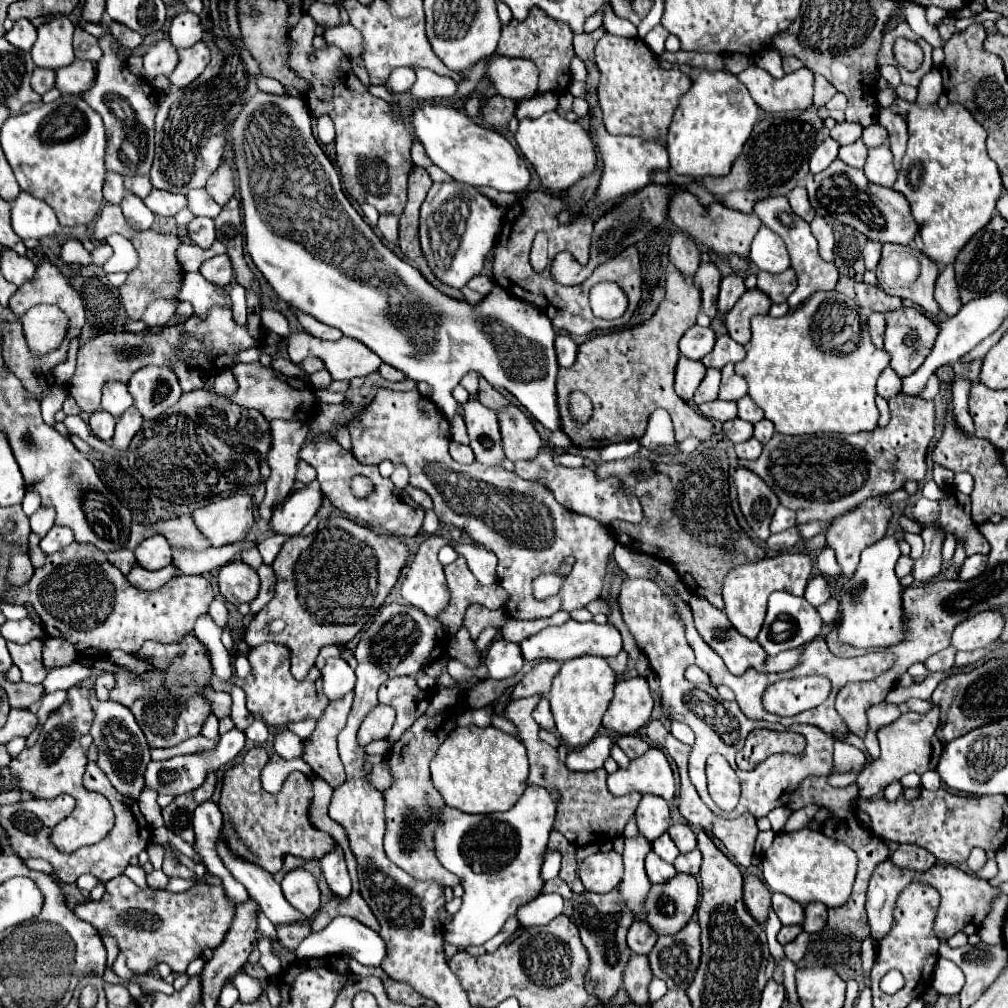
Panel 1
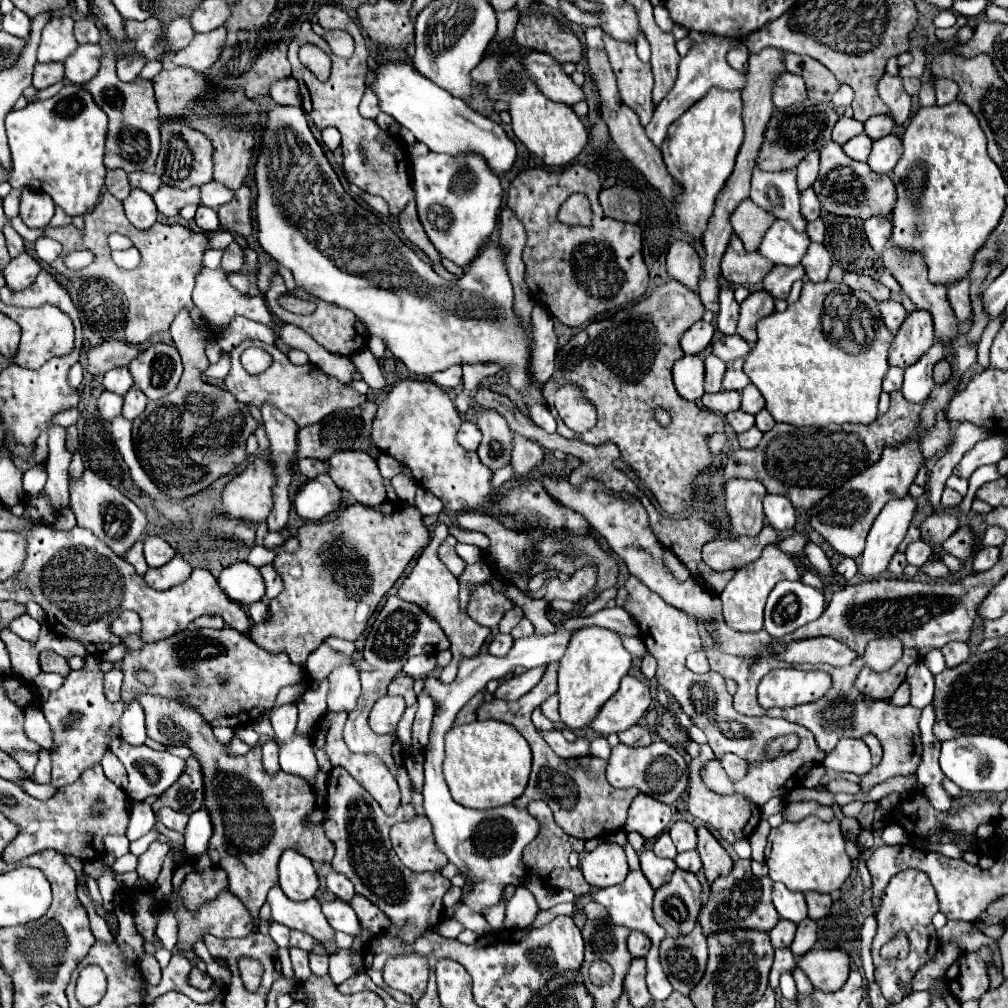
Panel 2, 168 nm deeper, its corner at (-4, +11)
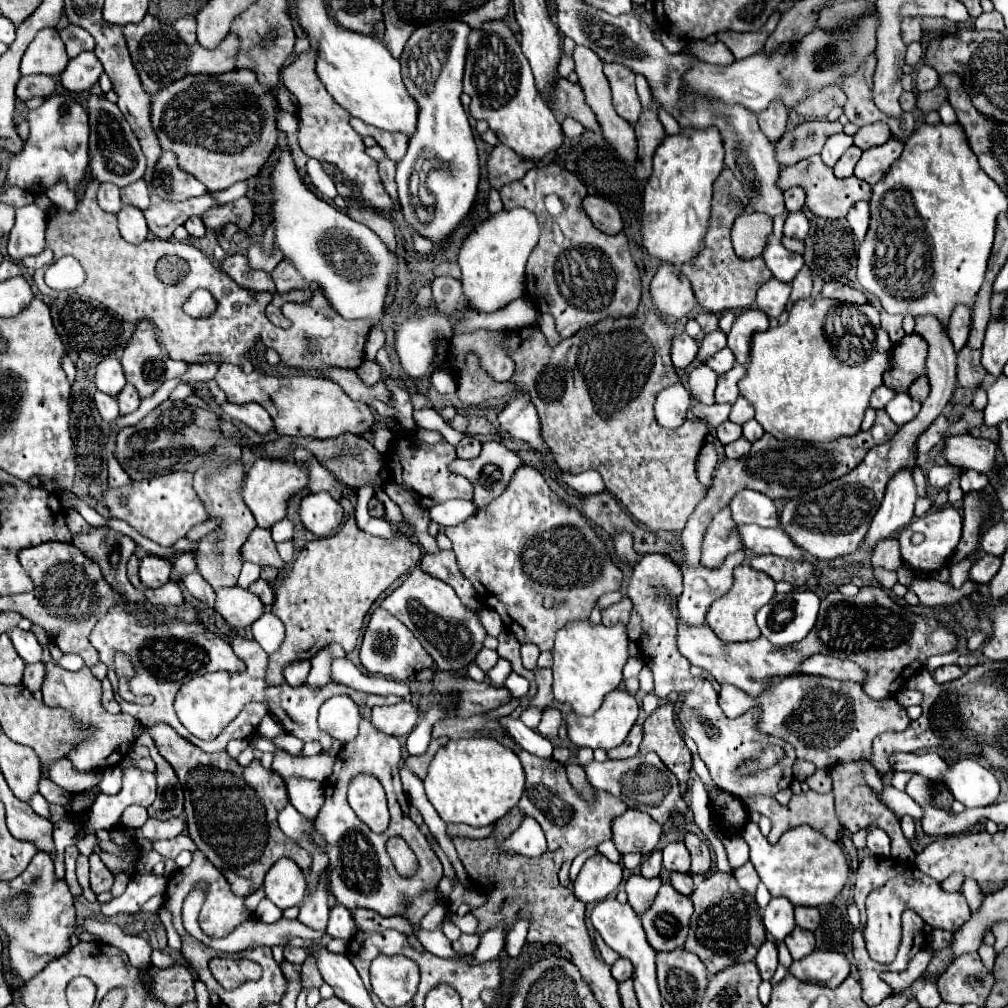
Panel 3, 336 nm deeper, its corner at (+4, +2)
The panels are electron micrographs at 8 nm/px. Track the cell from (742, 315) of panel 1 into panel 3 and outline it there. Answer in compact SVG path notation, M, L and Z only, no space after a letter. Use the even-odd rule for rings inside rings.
M746 309L736 317L732 331L728 335L728 347L732 349L738 363L742 365L748 363L752 335L766 329L768 329L768 317L760 309Z

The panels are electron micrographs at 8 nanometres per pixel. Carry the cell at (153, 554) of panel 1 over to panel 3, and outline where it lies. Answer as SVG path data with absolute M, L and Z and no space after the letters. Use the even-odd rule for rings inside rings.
M146 555L140 561L140 579L146 587L162 587L166 581L170 581L170 571L172 571L172 561L156 557L156 555Z

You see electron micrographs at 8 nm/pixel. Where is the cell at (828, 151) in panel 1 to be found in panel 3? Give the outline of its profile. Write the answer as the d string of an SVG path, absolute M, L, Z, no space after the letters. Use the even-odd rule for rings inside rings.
M798 187L786 189L784 191L784 201L786 201L786 211L794 213L794 211L802 211L804 209L804 191Z

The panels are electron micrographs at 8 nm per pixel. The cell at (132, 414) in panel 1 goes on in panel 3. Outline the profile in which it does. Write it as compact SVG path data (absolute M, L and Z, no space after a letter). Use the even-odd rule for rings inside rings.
M126 383L126 387L118 393L118 403L120 403L120 415L128 415L128 413L134 413L140 405L140 397L138 397L138 391L134 387L130 387Z

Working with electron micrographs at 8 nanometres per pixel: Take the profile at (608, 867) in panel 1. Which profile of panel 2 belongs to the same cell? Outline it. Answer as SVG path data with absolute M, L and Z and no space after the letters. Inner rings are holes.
M602 842L580 862L586 882L594 888L608 888L620 884L628 874L624 848L614 842Z

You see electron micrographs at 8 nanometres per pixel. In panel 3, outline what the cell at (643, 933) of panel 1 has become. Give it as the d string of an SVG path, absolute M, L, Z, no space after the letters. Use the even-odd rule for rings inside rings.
M618 959L618 961L612 965L612 977L614 977L618 983L630 979L630 977L632 977L632 965L630 965L630 961Z

